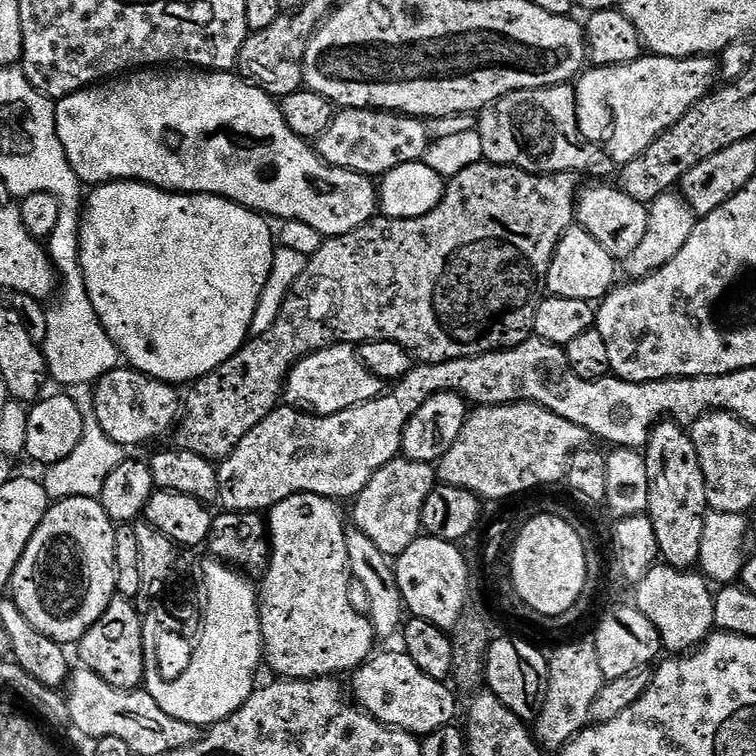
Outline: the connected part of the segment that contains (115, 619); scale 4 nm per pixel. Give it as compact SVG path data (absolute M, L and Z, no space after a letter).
M113 598L110 606L106 606L102 618L98 618L98 622L94 622L94 626L90 626L90 630L78 642L81 660L79 663L104 679L111 687L123 692L139 689L144 682L144 621L141 613L136 613L136 606L131 600Z

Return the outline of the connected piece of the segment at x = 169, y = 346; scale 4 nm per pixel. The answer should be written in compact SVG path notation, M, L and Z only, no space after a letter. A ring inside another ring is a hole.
M113 182L93 187L87 193L86 203L80 217L80 269L84 272L86 290L90 294L90 302L98 314L100 324L106 330L114 346L120 351L127 367L153 376L163 384L173 386L191 385L201 380L206 374L213 372L222 362L230 359L249 339L251 320L254 318L255 307L258 306L260 295L267 284L272 268L274 251L274 228L267 224L265 217L251 208L226 200L222 196L205 196L203 194L181 194L165 192L163 188L154 188L151 184L139 182Z

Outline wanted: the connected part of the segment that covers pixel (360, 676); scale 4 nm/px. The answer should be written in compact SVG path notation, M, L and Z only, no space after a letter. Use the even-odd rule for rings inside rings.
M403 650L373 655L367 664L361 664L351 673L350 680L351 695L352 692L356 695L355 703L373 719L390 728L401 728L403 732L423 738L443 724L453 723L452 715L456 712L453 689L448 689L449 685L445 681L430 678L430 674L422 674L422 670L414 666L408 653Z

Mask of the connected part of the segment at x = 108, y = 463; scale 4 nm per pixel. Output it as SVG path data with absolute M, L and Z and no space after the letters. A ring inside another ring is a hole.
M75 384L68 392L71 400L83 416L82 440L69 458L49 465L42 483L51 501L64 500L66 497L99 497L106 478L126 458L123 445L116 444L100 427L97 411L94 410L93 387L87 384Z

